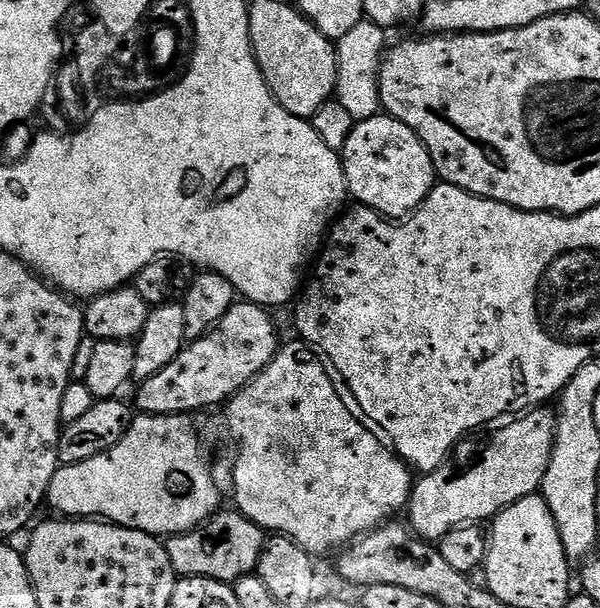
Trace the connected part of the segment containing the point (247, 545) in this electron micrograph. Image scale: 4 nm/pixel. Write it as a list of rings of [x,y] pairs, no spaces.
[[[223,509],[195,530],[189,530],[186,534],[172,534],[165,539],[168,560],[172,560],[175,575],[183,578],[211,578],[233,584],[242,578],[251,577],[257,571],[262,550],[268,541],[267,535],[256,523],[238,513],[237,509],[229,509]]]

